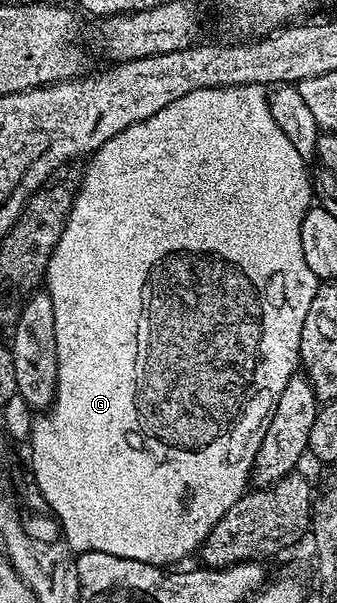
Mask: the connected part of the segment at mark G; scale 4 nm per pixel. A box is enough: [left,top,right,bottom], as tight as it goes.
[28,85,320,567]

